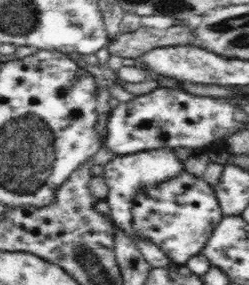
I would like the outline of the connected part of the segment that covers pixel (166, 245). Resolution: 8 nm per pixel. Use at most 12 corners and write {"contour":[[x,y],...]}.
{"contour":[[185,169],[139,188],[133,229],[177,265],[224,217],[216,192]]}

